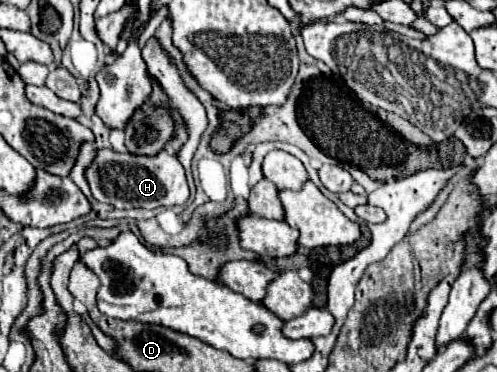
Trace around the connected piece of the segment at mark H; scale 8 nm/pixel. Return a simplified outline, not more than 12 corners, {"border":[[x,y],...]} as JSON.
{"border":[[96,150],[92,196],[114,208],[188,200],[184,168],[166,150]]}

